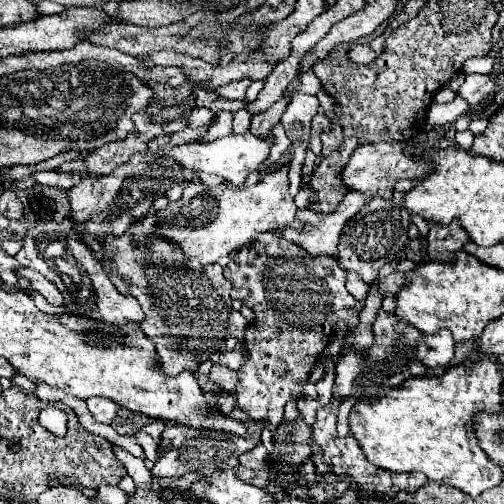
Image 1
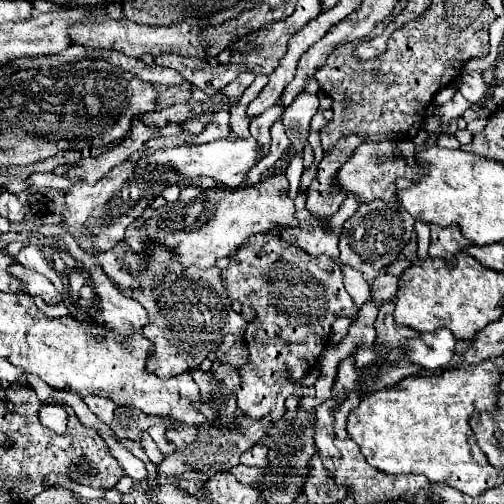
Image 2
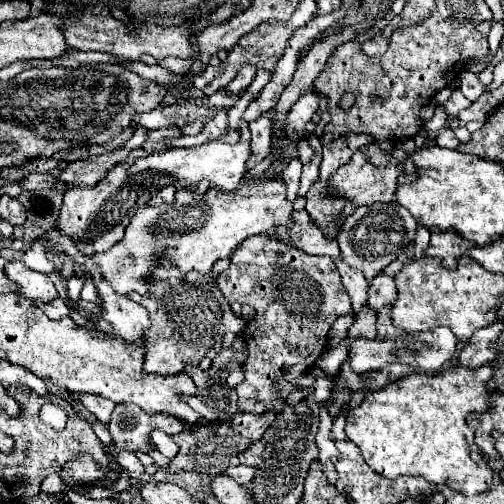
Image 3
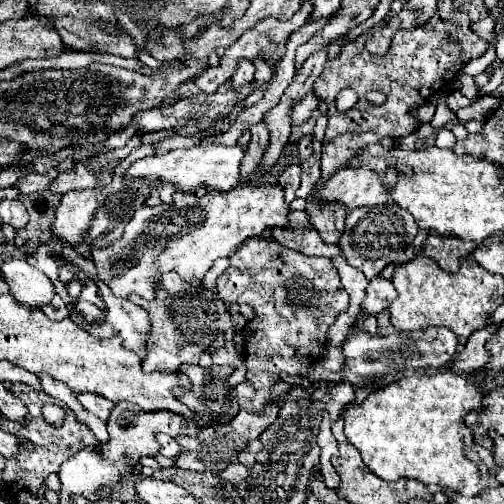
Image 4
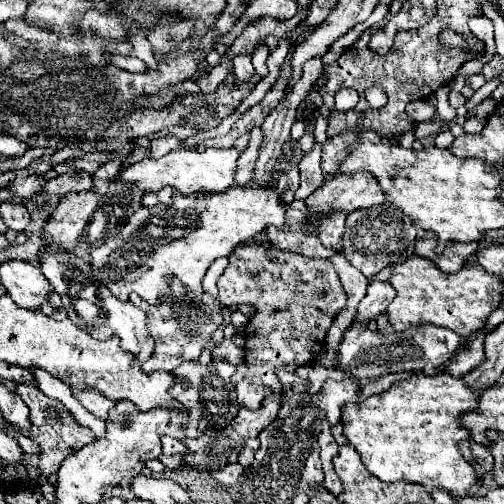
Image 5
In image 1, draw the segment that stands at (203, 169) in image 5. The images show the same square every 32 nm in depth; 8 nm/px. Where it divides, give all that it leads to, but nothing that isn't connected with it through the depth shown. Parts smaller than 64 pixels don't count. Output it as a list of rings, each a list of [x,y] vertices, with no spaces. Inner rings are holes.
[[[250,130],[244,134],[230,134],[226,138],[218,138],[214,142],[190,142],[190,144],[180,144],[180,146],[164,146],[162,154],[172,156],[178,160],[180,166],[188,170],[202,170],[208,174],[218,174],[224,182],[240,186],[246,182],[250,172],[258,172],[258,168],[264,164],[264,160],[270,156],[270,148],[274,146],[274,136],[268,134],[266,138],[258,138]]]

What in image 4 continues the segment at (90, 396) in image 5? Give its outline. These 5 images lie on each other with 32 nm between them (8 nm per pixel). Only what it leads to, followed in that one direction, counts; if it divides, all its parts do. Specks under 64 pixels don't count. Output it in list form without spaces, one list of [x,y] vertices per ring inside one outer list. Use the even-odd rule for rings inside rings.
[[[88,392],[78,394],[78,400],[80,400],[80,404],[82,404],[90,414],[94,414],[94,416],[98,416],[100,420],[108,422],[108,416],[110,416],[110,412],[112,412],[112,408],[114,408],[114,402],[106,400],[106,398],[100,396],[100,394],[88,394]]]

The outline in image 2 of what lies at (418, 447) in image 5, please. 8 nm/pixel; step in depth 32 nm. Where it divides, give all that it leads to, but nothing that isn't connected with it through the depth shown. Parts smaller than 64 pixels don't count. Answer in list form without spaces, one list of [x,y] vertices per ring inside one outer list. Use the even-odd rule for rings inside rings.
[[[484,360],[480,364],[462,364],[458,368],[448,368],[440,376],[434,376],[434,374],[432,376],[410,376],[410,378],[402,380],[400,384],[396,384],[392,388],[386,388],[386,390],[380,390],[376,394],[372,394],[372,396],[366,396],[348,416],[348,436],[352,440],[356,440],[356,444],[360,446],[360,450],[362,450],[362,454],[368,460],[370,466],[374,466],[374,468],[378,468],[378,470],[382,470],[382,472],[386,472],[390,476],[396,476],[396,474],[424,474],[430,482],[444,482],[444,484],[448,484],[448,486],[452,486],[452,488],[456,488],[456,490],[460,490],[460,492],[464,492],[468,496],[478,496],[478,494],[498,486],[498,482],[502,480],[502,472],[498,468],[494,468],[486,460],[486,454],[478,448],[478,444],[474,440],[474,434],[472,434],[472,428],[470,428],[470,416],[474,412],[496,412],[498,410],[498,396],[500,396],[498,384],[500,384],[500,378],[502,378],[500,368],[490,360]]]

